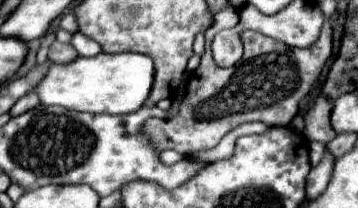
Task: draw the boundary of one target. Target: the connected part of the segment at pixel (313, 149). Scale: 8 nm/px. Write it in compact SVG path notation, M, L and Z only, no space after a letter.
M311 141L308 146L311 166L316 166L323 157L325 145L319 142Z

